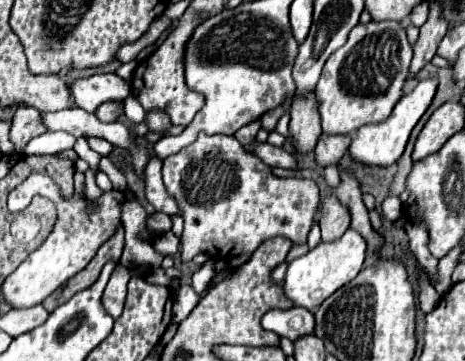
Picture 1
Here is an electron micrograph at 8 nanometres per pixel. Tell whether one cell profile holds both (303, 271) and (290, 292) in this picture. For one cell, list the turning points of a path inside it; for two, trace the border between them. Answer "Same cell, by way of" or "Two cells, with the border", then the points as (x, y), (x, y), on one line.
Same cell, by way of (303, 282)

